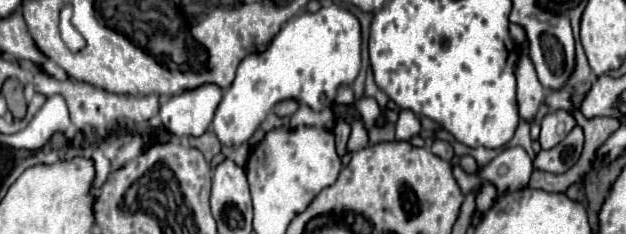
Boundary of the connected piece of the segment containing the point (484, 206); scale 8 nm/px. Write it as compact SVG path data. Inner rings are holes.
M488 184L488 190L478 192L478 198L476 198L476 208L478 208L478 212L482 212L482 214L488 212L488 210L492 208L494 200L496 200L496 188Z

